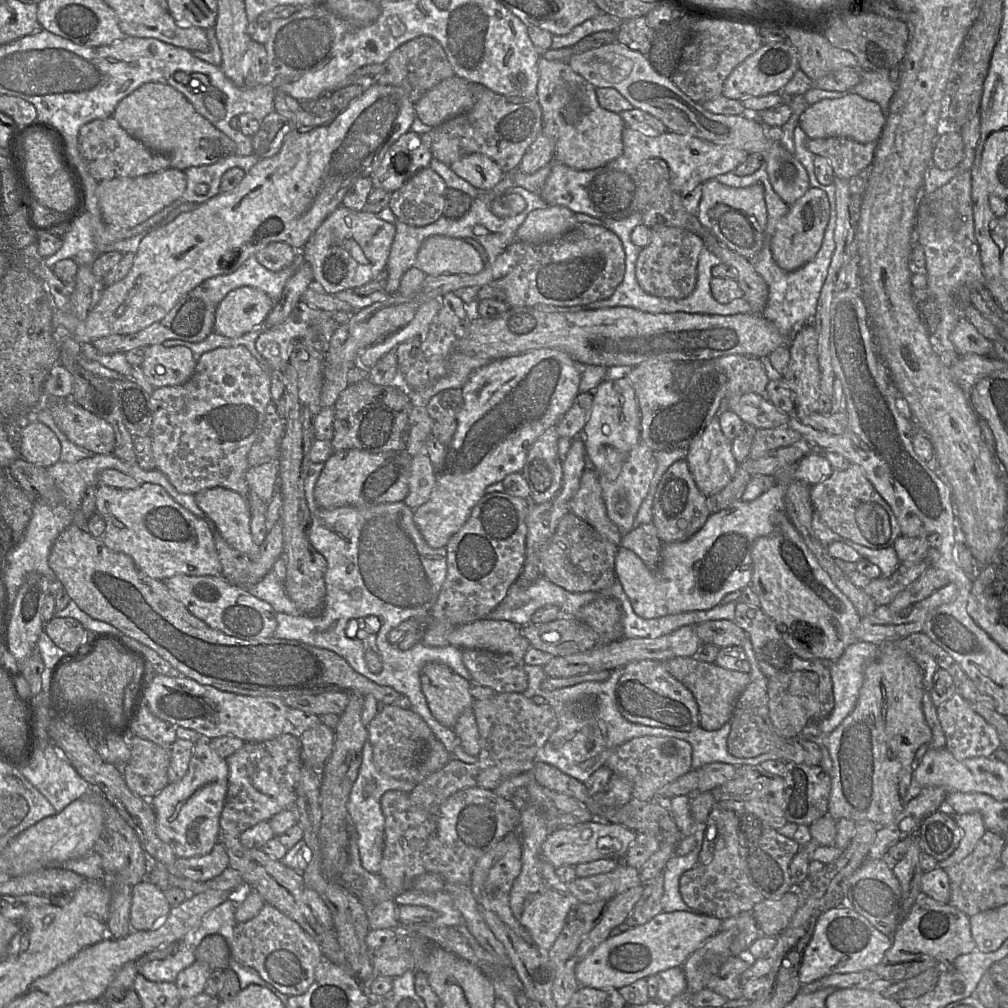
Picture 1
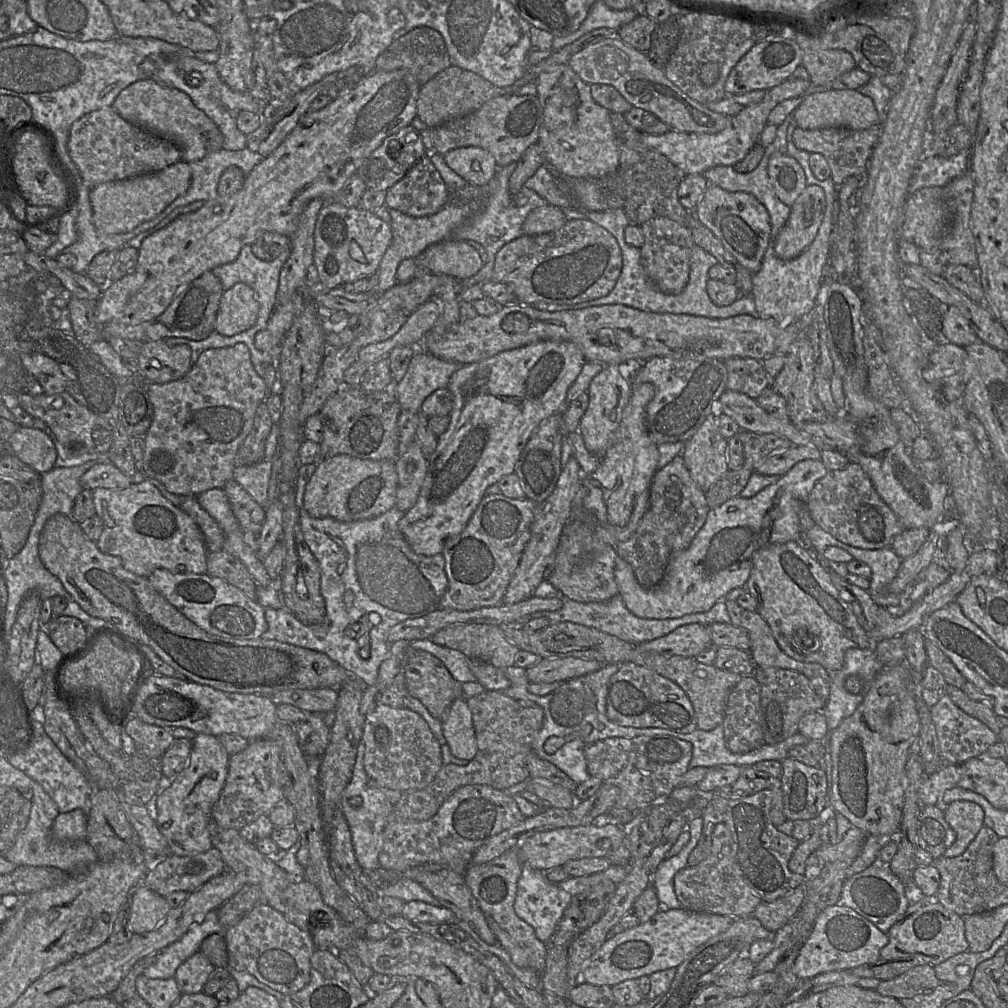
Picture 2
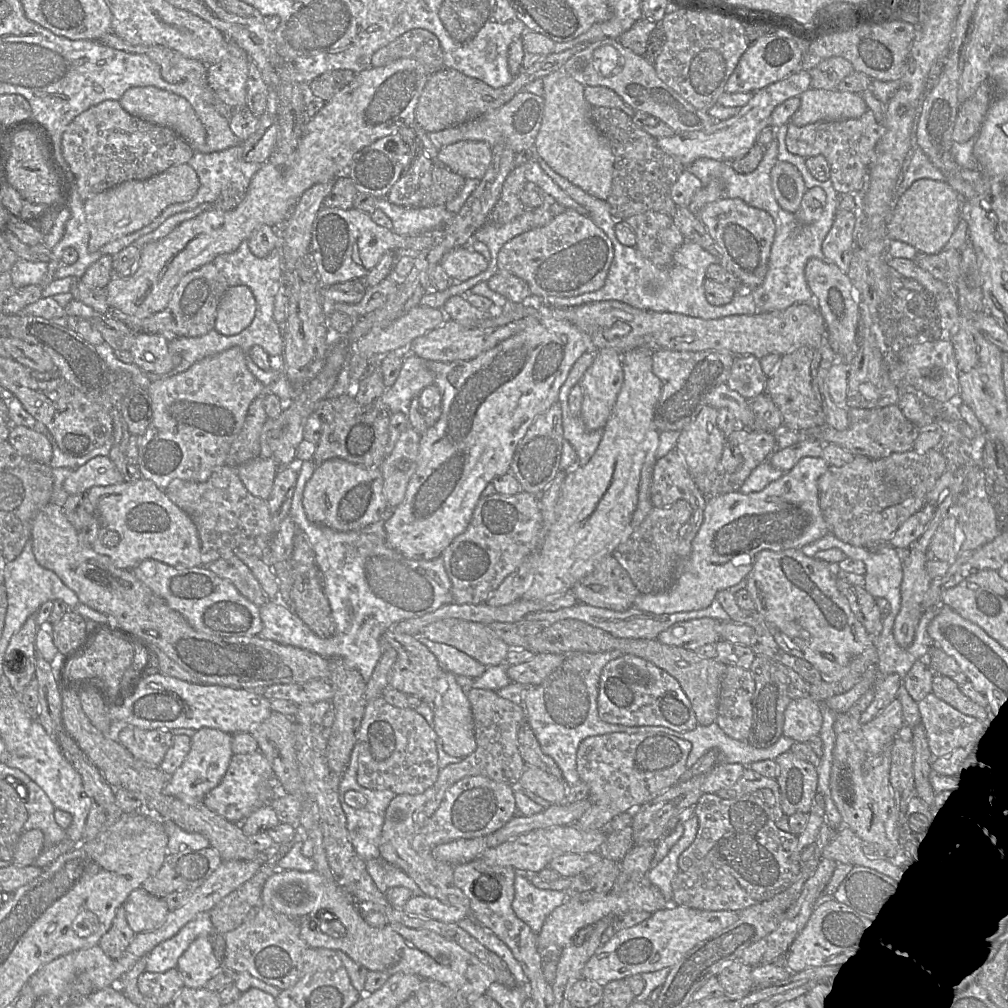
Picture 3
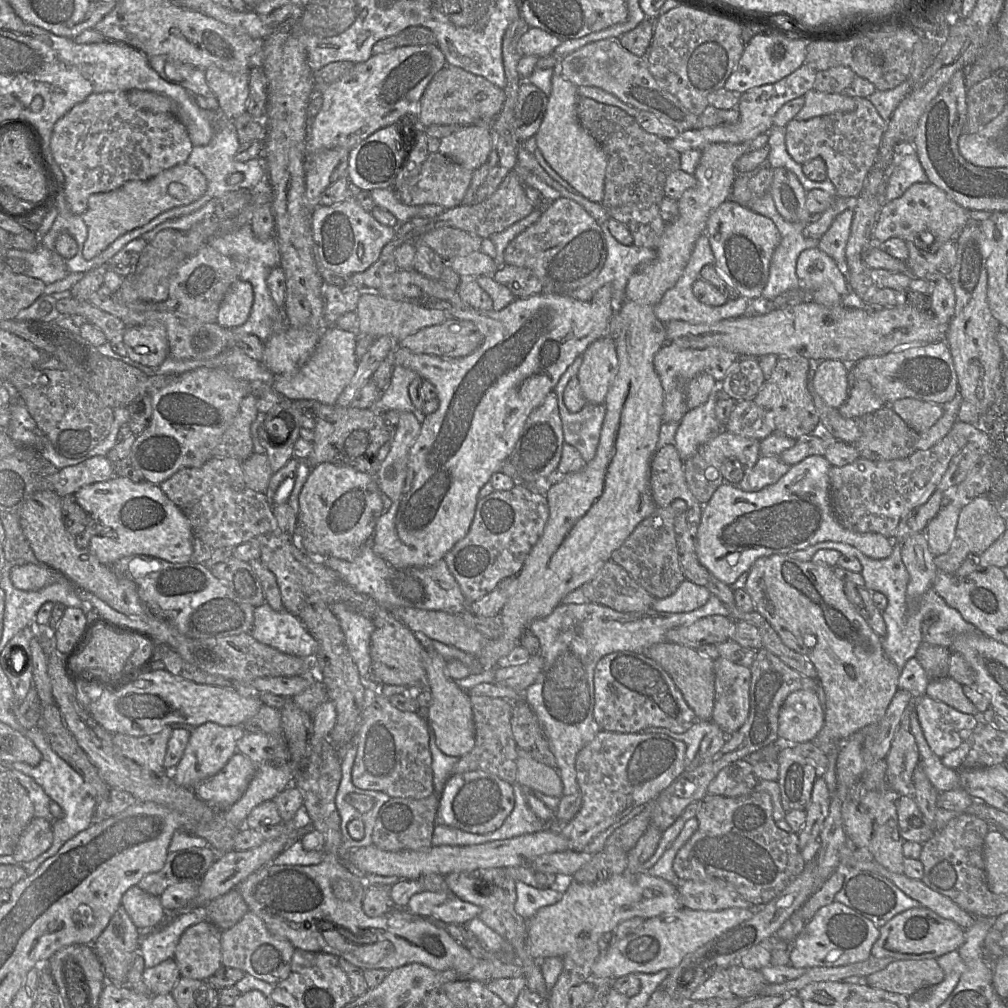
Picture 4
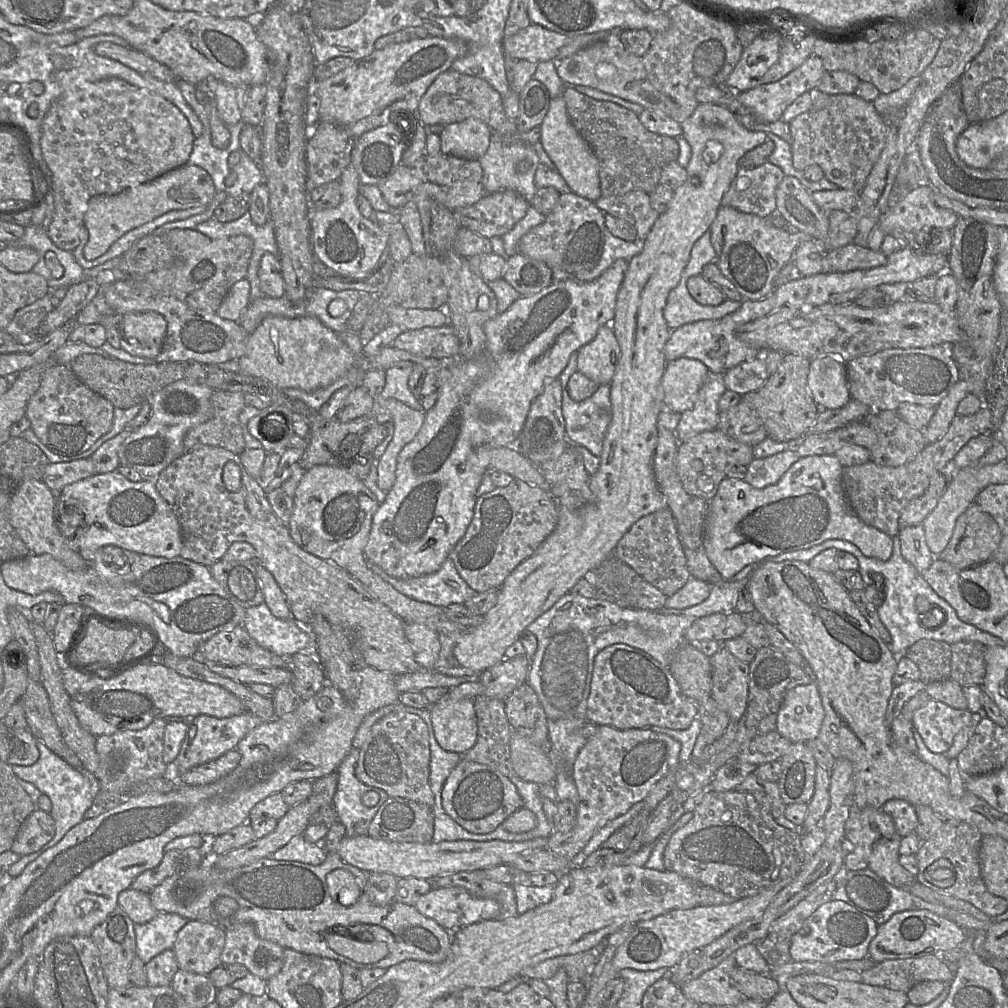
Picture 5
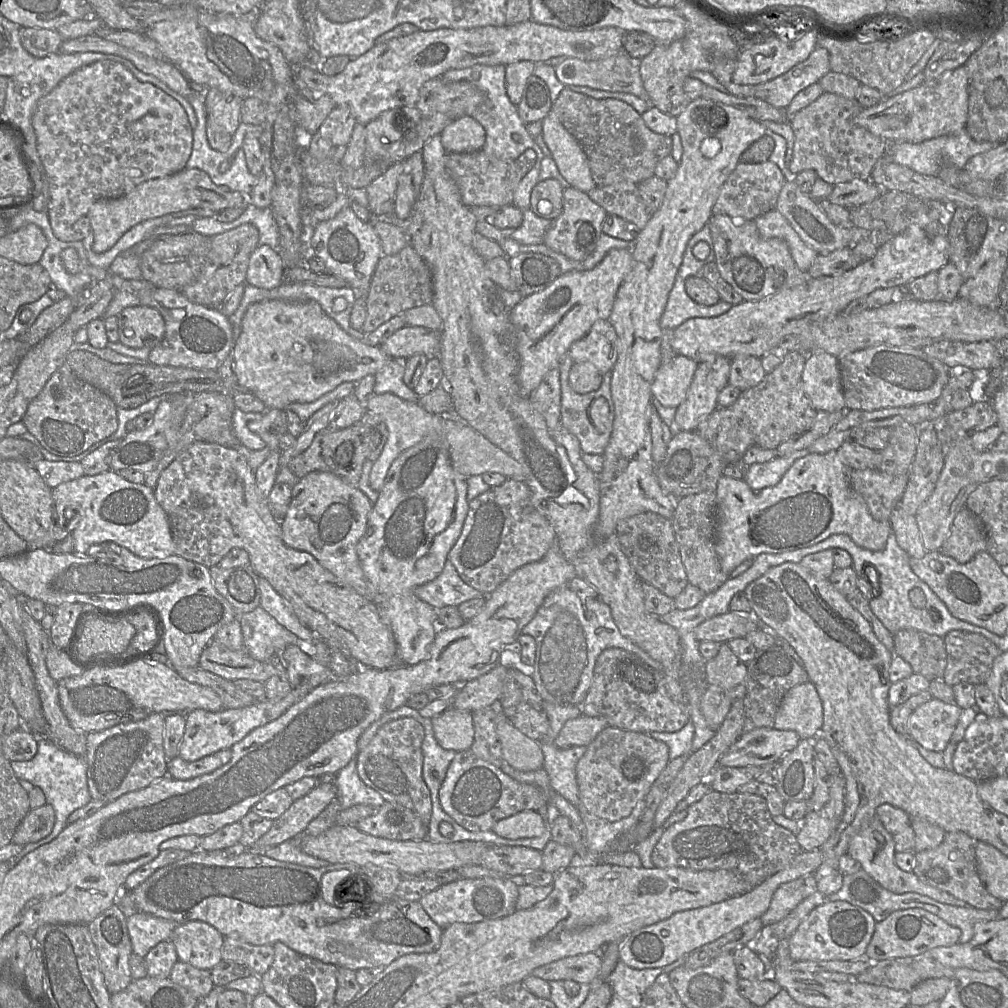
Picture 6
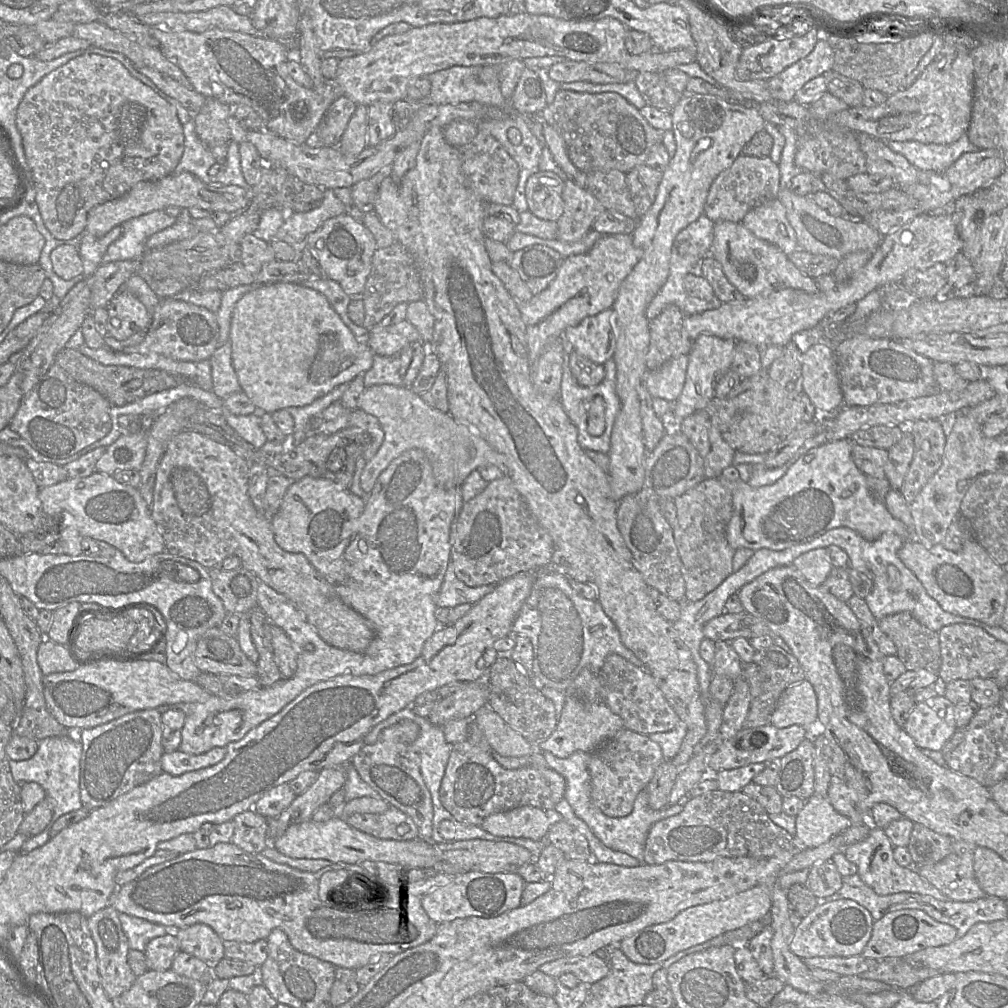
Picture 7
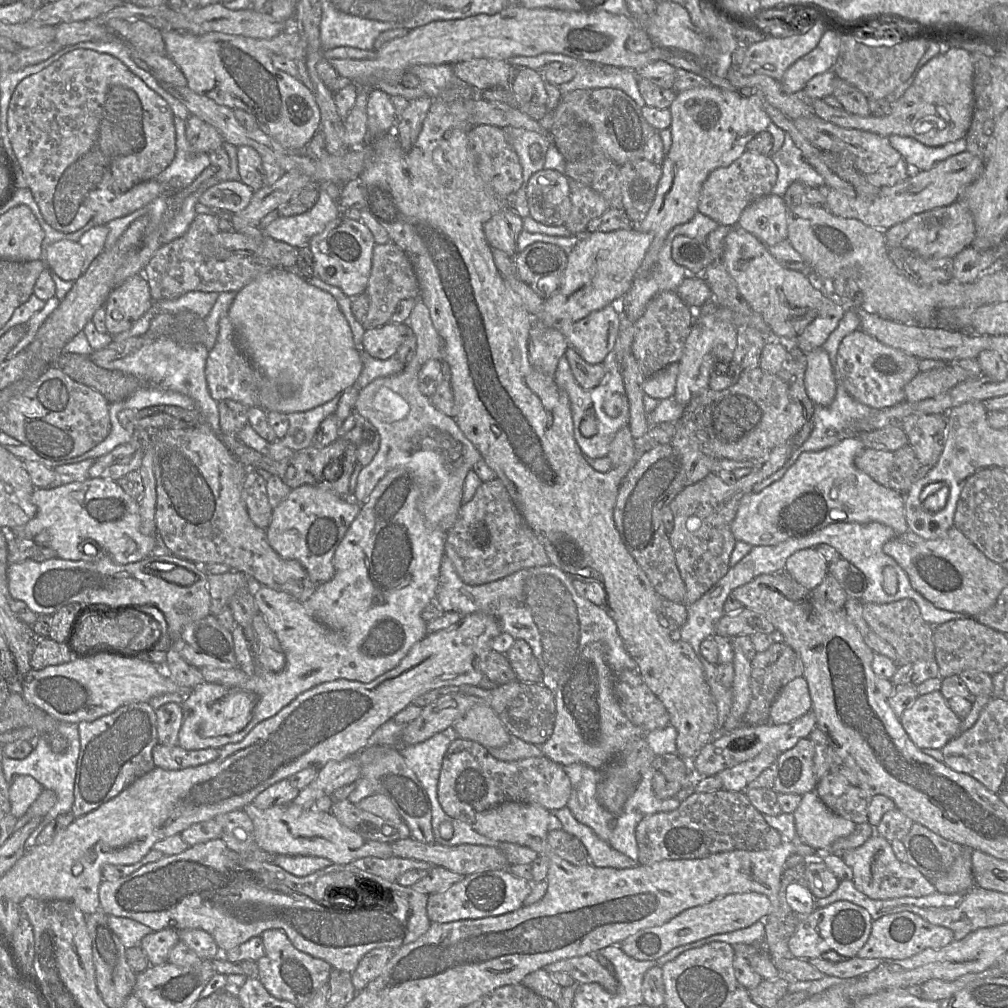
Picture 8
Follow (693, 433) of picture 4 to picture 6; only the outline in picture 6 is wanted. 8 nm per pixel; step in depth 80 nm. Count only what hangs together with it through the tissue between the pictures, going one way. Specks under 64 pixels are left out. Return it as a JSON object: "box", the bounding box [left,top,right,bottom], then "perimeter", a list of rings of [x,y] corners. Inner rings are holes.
{"box":[676,356,731,431],"perimeter":[[[717,356],[714,361],[698,363],[686,399],[676,408],[676,430],[696,431],[699,423],[718,408],[717,397],[728,384],[731,360]]]}

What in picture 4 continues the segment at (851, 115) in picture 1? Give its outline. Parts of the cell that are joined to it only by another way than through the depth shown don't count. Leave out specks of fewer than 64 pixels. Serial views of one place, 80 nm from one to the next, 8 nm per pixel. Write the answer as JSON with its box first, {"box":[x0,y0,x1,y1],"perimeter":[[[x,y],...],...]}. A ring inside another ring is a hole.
{"box":[796,89,856,120],"perimeter":[[[812,89],[804,98],[804,106],[796,115],[796,120],[808,120],[836,112],[852,112],[856,108],[855,98],[844,93],[824,93]]]}

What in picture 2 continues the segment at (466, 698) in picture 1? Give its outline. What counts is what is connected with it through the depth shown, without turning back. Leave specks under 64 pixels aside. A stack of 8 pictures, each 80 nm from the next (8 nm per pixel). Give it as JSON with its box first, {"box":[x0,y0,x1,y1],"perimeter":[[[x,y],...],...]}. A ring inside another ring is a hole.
{"box":[403,647,463,720],"perimeter":[[[407,647],[407,662],[403,668],[407,692],[419,699],[438,720],[443,720],[451,704],[463,695],[462,683],[450,674],[445,665],[434,655]]]}

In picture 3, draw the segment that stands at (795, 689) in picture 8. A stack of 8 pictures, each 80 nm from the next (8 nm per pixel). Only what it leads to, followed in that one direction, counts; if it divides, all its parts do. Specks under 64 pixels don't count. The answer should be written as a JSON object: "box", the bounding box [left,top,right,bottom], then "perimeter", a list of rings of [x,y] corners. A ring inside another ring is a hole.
{"box":[783,698,822,743],"perimeter":[[[798,698],[791,701],[785,710],[783,736],[807,743],[819,735],[822,724],[819,703],[810,698]]]}

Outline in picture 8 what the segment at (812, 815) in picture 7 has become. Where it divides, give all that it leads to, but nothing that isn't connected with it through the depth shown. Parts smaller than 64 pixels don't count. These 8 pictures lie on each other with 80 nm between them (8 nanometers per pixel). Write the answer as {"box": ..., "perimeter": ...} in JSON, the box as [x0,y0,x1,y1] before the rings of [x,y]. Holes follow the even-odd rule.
{"box":[793,790,856,853],"perimeter":[[[815,790],[802,795],[801,802],[793,815],[798,839],[817,853],[829,852],[835,840],[850,835],[856,828],[856,823],[832,812],[821,801]]]}

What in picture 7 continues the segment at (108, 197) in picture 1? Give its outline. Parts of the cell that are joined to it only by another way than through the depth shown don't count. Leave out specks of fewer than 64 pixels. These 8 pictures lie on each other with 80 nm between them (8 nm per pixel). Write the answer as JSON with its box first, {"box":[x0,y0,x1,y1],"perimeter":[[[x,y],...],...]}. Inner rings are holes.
{"box":[86,172,251,238],"perimeter":[[[189,172],[171,174],[158,180],[139,182],[122,197],[94,206],[88,214],[86,232],[100,238],[125,221],[155,210],[179,210],[196,206],[209,211],[238,214],[248,206],[250,200],[251,193],[236,185],[205,183]]]}

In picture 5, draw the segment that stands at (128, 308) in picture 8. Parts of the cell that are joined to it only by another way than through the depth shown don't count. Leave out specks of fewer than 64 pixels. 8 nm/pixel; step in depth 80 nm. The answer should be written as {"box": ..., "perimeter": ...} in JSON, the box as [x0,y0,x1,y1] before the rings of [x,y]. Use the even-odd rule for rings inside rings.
{"box":[118,311,167,359],"perimeter":[[[153,311],[128,312],[118,316],[122,349],[130,355],[155,359],[162,351],[167,321]]]}

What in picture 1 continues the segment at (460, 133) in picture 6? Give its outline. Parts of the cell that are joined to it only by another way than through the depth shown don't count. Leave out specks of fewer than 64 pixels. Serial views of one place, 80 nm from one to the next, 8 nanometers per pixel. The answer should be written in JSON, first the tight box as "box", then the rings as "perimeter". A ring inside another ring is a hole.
{"box":[449,153,504,191],"perimeter":[[[481,153],[463,156],[449,167],[456,175],[482,191],[492,189],[504,175],[495,161]]]}

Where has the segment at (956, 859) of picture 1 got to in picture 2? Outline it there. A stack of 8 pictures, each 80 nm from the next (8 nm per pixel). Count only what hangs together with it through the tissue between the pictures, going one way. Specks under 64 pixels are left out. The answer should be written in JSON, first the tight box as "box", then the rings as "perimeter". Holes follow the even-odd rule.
{"box":[944,800,984,857],"perimeter":[[[958,800],[944,808],[944,817],[956,832],[956,840],[945,851],[944,856],[957,857],[964,853],[984,826],[984,811],[977,803]]]}

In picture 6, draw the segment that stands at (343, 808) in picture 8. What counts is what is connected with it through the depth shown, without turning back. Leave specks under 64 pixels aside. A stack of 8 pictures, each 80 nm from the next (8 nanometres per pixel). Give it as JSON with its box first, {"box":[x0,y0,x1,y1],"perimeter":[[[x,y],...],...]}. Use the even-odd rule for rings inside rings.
{"box":[355,802,428,841],"perimeter":[[[385,802],[373,815],[359,820],[355,826],[366,834],[397,841],[423,840],[428,834],[428,826],[419,816],[390,802]]]}

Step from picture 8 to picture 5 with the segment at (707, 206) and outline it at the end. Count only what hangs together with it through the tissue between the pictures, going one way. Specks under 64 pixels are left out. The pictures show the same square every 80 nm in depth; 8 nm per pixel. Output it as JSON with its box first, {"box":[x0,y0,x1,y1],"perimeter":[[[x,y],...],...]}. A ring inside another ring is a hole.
{"box":[721,162,784,217],"perimeter":[[[769,162],[757,168],[738,169],[724,194],[721,206],[760,217],[770,217],[776,211],[776,190],[784,177],[782,170]]]}

